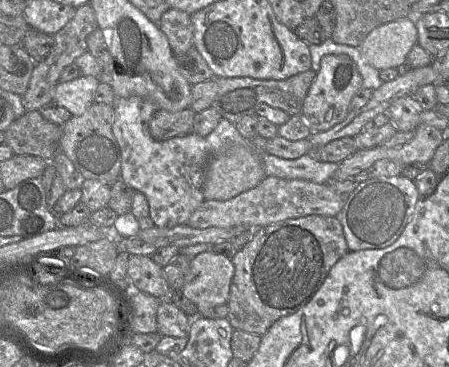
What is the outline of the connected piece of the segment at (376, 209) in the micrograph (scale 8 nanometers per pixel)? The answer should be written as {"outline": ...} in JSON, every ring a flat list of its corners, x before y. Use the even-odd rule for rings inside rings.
{"outline":[[402,176,369,178,357,185,336,216,342,224,349,251,385,248,394,243,410,220,420,194,414,181]]}

